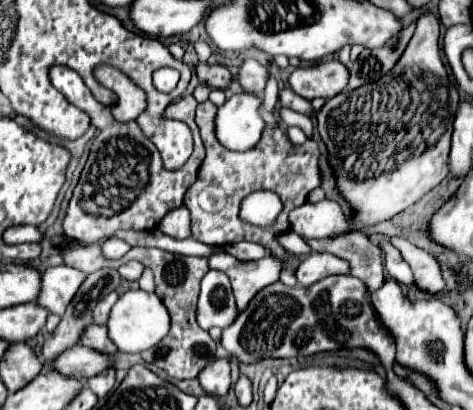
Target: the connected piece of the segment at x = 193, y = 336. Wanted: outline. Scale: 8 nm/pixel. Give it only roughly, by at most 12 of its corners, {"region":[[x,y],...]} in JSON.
{"region":[[133,247],[155,273],[169,337],[141,353],[173,379],[197,379],[217,349],[195,321],[207,257]]}

